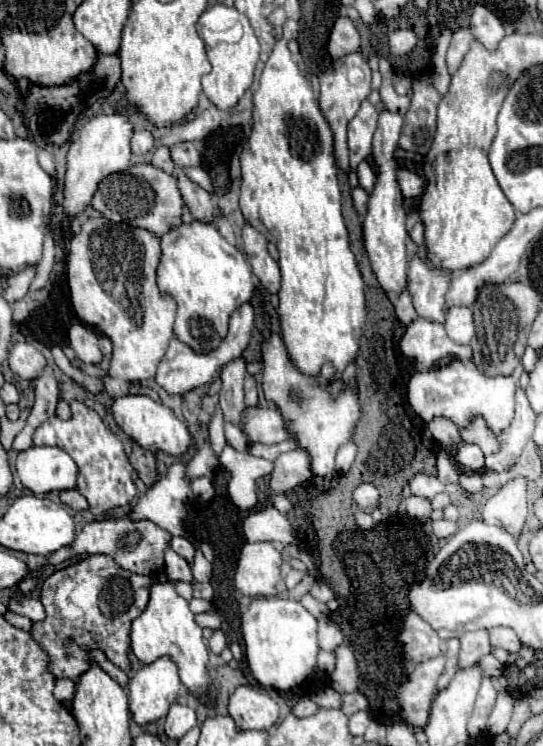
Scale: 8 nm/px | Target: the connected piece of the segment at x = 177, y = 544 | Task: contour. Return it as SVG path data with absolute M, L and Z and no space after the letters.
M172 538L172 550L176 552L176 554L180 554L188 564L192 564L192 560L194 560L194 546L186 540L186 538Z

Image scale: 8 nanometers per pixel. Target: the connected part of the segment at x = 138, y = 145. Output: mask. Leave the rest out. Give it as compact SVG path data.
M150 130L134 134L134 154L146 154L152 148L154 148L154 134Z

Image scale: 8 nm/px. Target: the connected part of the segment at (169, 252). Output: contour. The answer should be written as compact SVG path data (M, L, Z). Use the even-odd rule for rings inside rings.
M192 220L166 232L158 264L158 288L174 296L178 314L174 334L194 350L214 350L228 332L230 314L252 298L252 270L240 250L228 244L210 222Z

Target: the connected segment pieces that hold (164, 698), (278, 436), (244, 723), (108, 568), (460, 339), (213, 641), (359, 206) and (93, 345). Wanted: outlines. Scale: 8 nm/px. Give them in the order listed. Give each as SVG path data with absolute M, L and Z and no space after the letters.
M160 656L152 664L136 670L128 684L130 712L136 724L148 724L166 716L170 704L180 692L182 680L172 658Z
M260 406L246 408L242 412L242 432L248 436L252 444L254 442L274 444L290 438L284 428L284 420L276 408L260 408Z
M250 686L234 690L228 710L240 730L268 730L278 720L278 704L268 694Z
M94 554L88 556L86 560L80 560L78 564L58 570L52 576L42 580L40 588L40 602L46 608L46 622L34 622L30 636L50 654L50 670L56 678L72 678L78 680L78 674L86 670L88 658L88 648L100 648L108 660L112 660L118 668L124 672L130 668L128 662L128 646L130 646L130 622L146 608L148 602L148 592L150 592L150 576L140 576L130 570L124 570L120 564L114 562L112 556L106 554Z
M452 306L446 312L446 322L444 322L446 334L458 342L458 344L468 344L474 338L474 322L472 322L472 310L466 306Z
M216 630L216 632L212 634L208 646L210 646L210 650L212 650L214 654L220 654L220 652L226 648L226 638L224 638L224 634L222 634L220 630Z
M362 186L352 188L352 200L354 200L354 208L358 210L358 214L366 212L366 202L368 202L368 192Z
M74 322L68 332L70 332L68 342L70 342L72 350L76 352L78 360L92 360L92 362L86 362L86 364L98 364L102 360L102 354L98 350L98 334L92 328L88 328L80 322Z

